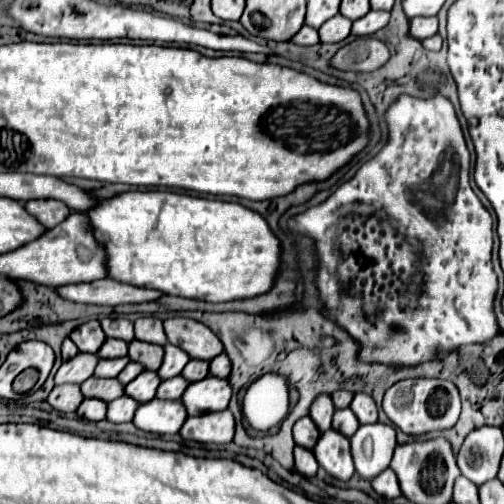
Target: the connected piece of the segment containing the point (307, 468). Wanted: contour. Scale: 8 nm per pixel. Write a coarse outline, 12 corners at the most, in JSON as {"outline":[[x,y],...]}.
{"outline":[[295,447],[295,471],[315,477],[319,463],[313,451]]}

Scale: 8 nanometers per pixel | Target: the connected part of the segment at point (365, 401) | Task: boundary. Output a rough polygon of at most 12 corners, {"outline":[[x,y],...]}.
{"outline":[[355,393],[349,407],[361,425],[377,421],[371,395]]}

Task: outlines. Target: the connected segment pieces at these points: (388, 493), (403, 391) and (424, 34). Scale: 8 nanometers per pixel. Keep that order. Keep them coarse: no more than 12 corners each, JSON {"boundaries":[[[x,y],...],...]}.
{"boundaries":[[[385,469],[371,481],[373,489],[395,499],[401,495],[393,469]],[[403,379],[383,411],[401,431],[453,427],[457,387],[445,379]],[[437,17],[411,19],[411,35],[427,39],[437,33]]]}

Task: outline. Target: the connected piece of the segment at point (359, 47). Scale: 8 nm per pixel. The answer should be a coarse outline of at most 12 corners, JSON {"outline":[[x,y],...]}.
{"outline":[[357,37],[337,51],[343,71],[375,71],[389,61],[387,45]]}

